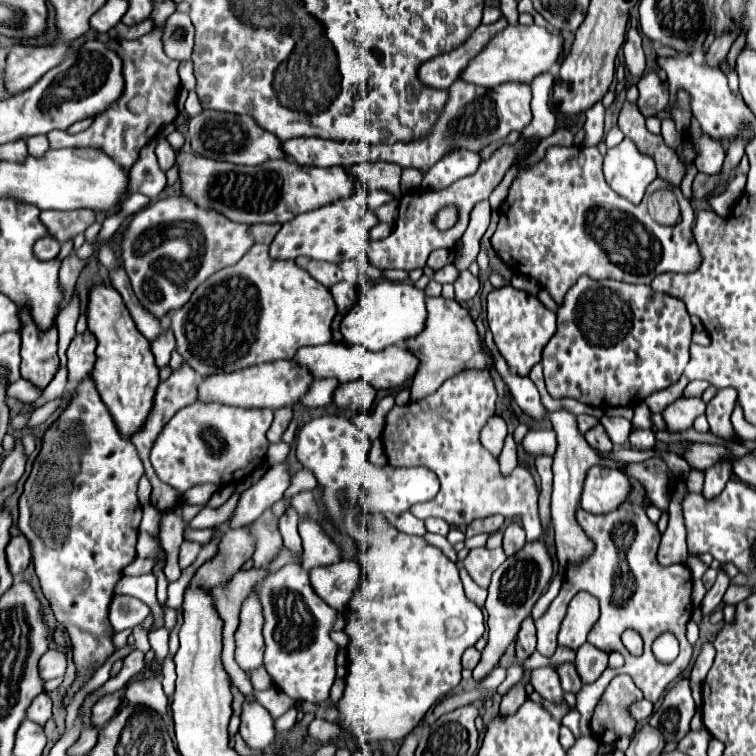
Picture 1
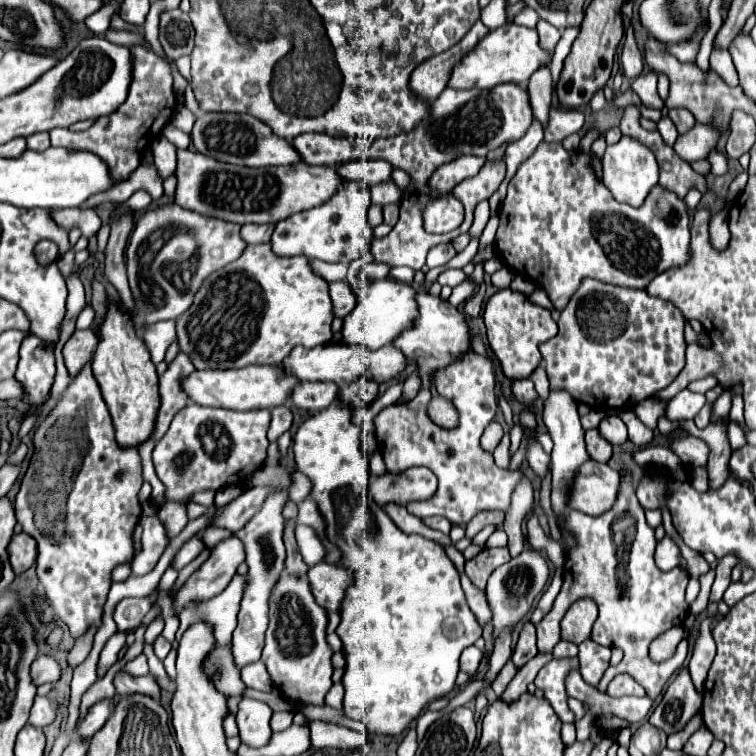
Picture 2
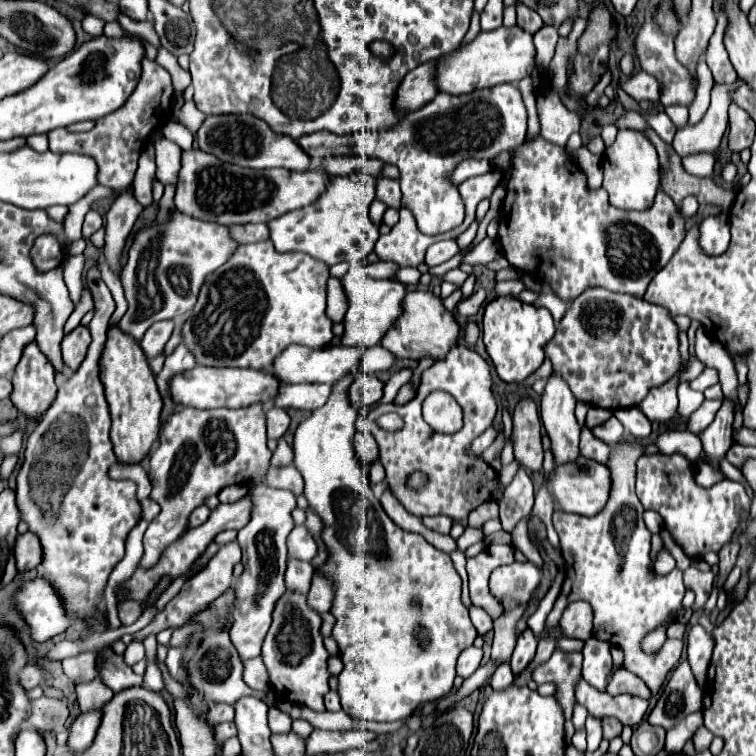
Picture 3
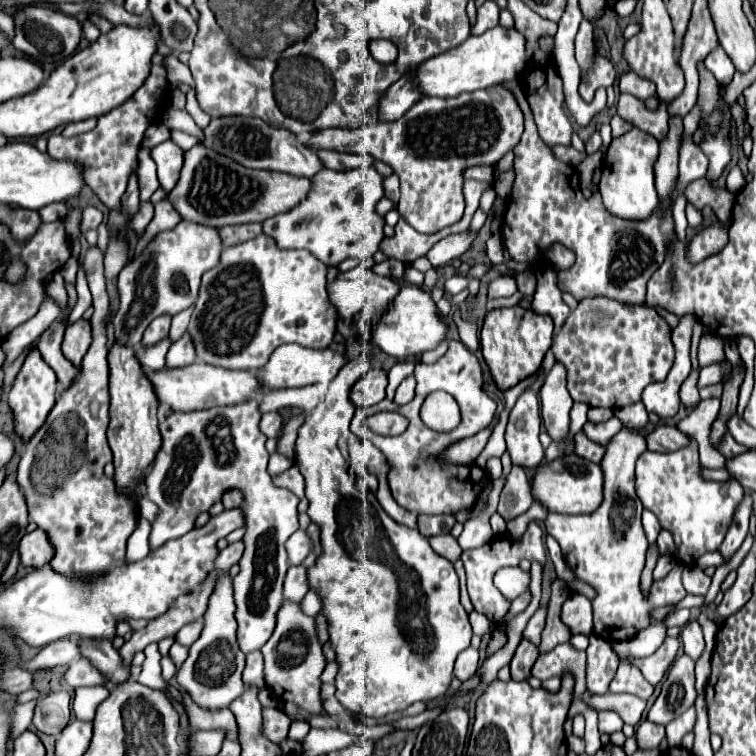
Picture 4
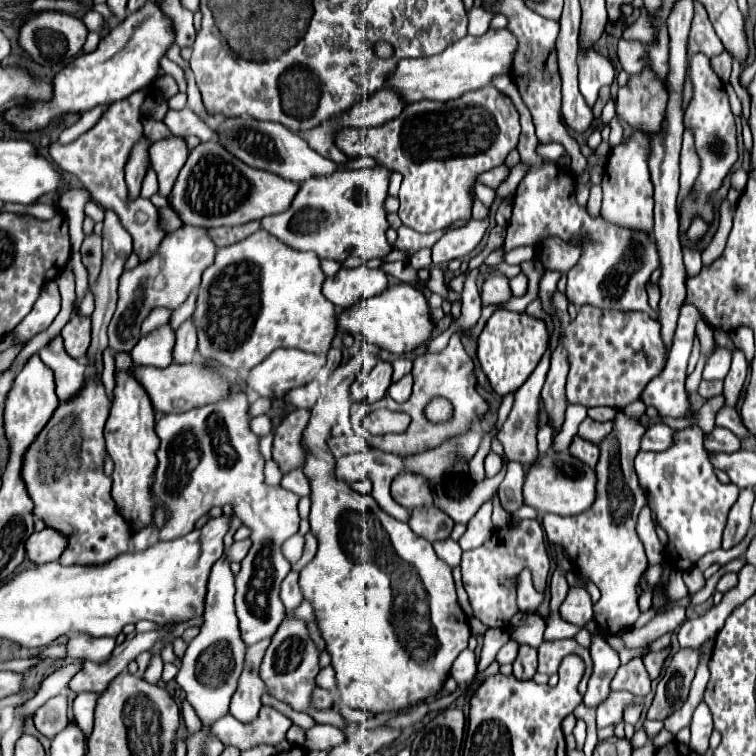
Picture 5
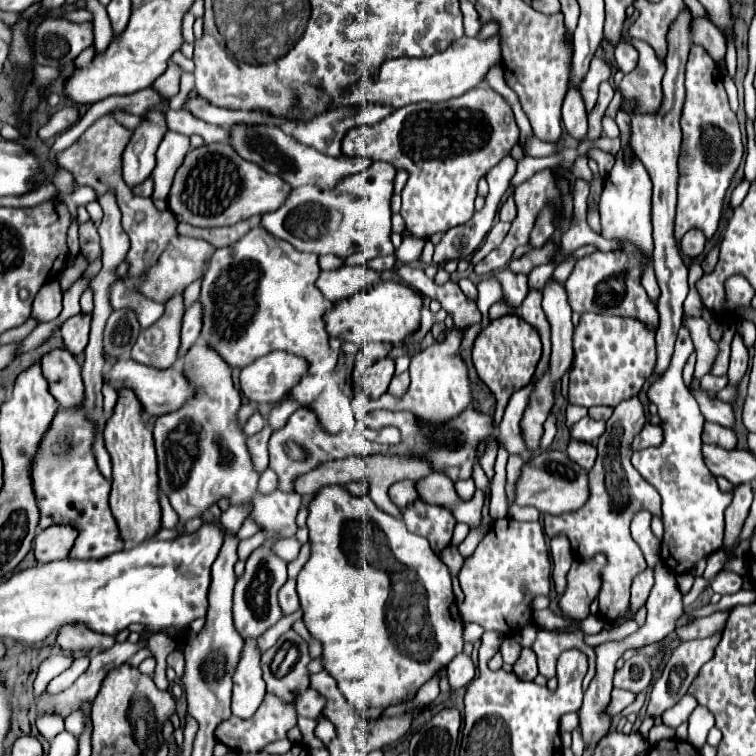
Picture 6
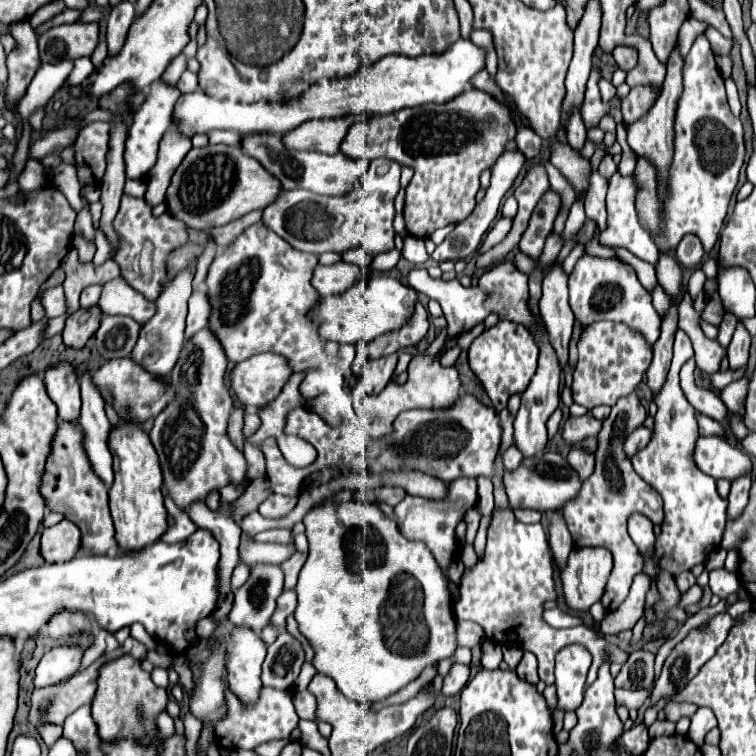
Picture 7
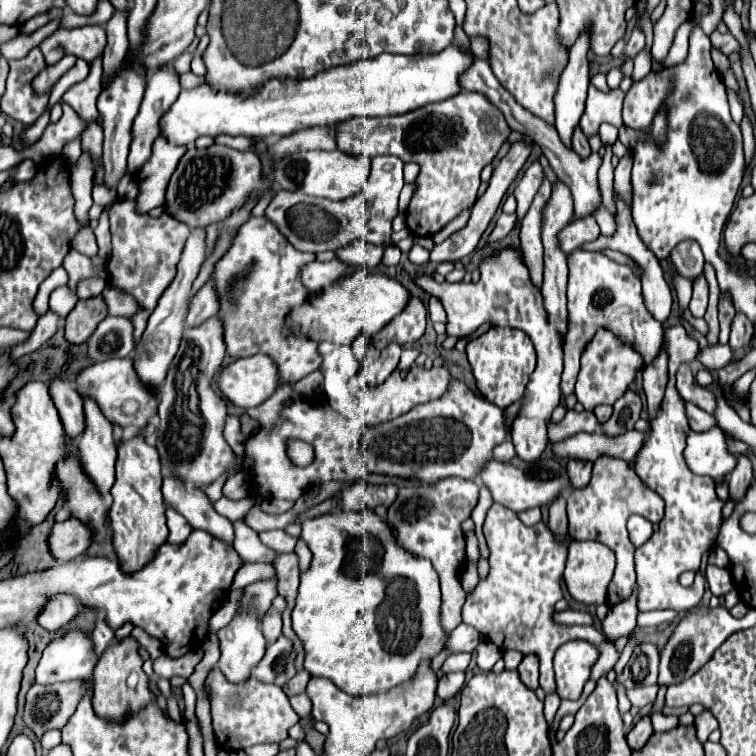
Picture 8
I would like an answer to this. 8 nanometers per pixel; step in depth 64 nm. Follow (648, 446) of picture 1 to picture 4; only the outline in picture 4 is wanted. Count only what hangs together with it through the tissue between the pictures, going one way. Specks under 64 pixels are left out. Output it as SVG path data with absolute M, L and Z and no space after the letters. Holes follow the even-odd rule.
M636 402L632 406L624 406L614 410L616 418L620 418L620 422L632 430L642 430L648 424L648 412L644 410L642 402Z

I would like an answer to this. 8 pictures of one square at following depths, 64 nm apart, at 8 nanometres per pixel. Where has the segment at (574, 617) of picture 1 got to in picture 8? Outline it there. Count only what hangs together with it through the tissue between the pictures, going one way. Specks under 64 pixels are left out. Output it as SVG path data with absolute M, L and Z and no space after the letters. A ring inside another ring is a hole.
M600 542L570 544L564 582L570 596L582 604L604 604L614 574L614 554Z

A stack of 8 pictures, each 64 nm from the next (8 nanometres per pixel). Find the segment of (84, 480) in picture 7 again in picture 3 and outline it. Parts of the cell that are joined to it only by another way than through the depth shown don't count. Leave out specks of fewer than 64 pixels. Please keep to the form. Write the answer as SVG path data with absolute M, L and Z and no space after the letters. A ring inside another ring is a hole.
M94 262L86 272L86 284L94 296L94 318L90 322L92 344L82 366L68 378L68 382L58 390L54 404L48 408L44 418L34 428L34 434L28 436L24 462L18 472L18 508L22 512L22 520L28 522L30 532L34 532L44 548L44 560L38 568L38 574L48 578L62 594L68 612L80 618L92 616L102 600L108 576L114 566L124 558L124 544L130 530L140 520L140 504L136 500L136 484L132 480L112 480L108 476L110 464L116 462L112 442L108 438L110 432L110 414L108 402L104 398L104 384L100 380L100 358L106 344L108 320L114 312L114 298L100 276L100 268Z

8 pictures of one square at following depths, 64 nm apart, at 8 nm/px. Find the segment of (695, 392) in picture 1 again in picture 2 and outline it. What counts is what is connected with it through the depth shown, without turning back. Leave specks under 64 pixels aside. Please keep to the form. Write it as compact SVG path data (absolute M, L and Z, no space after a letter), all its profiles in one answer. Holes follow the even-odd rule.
M708 376L708 378L702 378L702 380L696 380L696 382L690 382L690 384L688 384L688 388L690 388L692 392L706 392L706 390L714 388L716 384L718 384L718 382L716 382L716 378Z

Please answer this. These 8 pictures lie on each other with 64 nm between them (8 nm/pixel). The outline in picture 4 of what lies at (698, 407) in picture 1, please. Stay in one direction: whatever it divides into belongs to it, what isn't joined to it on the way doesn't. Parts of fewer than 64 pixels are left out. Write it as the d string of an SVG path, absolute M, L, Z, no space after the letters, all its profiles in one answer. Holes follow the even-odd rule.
M698 370L690 372L690 376L684 380L682 388L680 388L680 398L682 398L682 404L684 406L694 406L700 402L700 396L698 396Z

